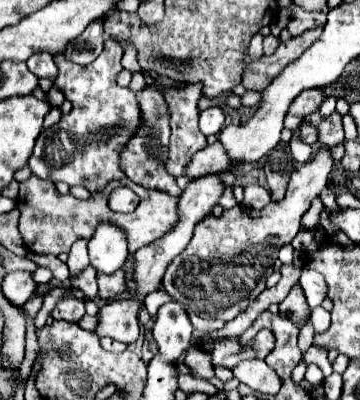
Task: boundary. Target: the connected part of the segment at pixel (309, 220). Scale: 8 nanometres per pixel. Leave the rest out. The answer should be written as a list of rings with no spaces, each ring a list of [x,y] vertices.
[[[317,197],[313,200],[313,204],[311,204],[311,208],[309,208],[309,212],[303,216],[303,220],[301,220],[301,226],[305,226],[305,228],[309,228],[309,230],[313,230],[313,228],[317,228],[317,224],[319,224],[319,212],[321,212],[321,208],[323,208],[323,204],[321,204],[321,200]]]

